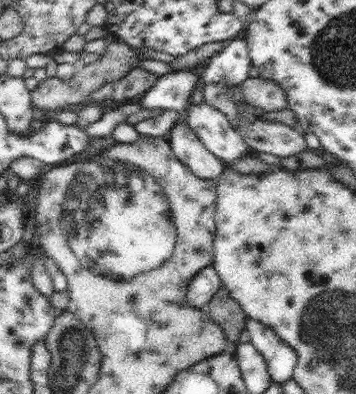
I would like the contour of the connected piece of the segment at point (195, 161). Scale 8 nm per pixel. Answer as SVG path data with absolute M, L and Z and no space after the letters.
M184 119L178 121L167 139L174 155L200 179L218 179L226 164L210 153Z

